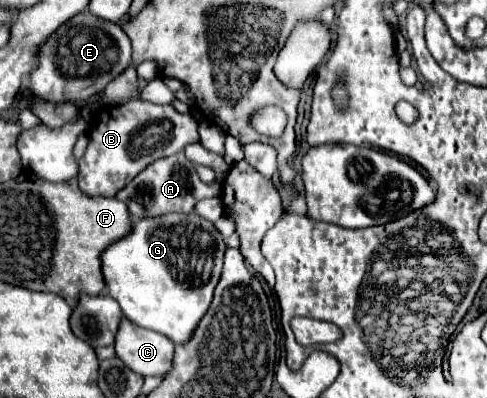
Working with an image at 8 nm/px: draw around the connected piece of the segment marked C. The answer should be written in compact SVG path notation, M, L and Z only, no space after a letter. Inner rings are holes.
M123 318L115 334L115 352L117 356L141 376L167 374L171 368L175 344L159 332L145 330L131 320Z

